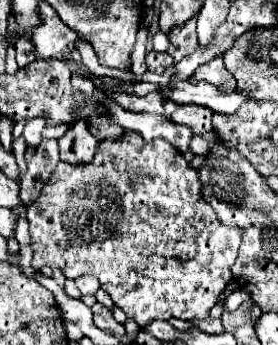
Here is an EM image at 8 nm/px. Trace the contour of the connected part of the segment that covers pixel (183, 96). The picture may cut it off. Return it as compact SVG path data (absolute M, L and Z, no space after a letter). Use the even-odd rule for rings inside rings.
M205 80L179 82L171 92L169 86L161 86L161 94L177 104L203 104L209 106L213 112L223 114L235 112L247 100L247 94L241 94L239 88L235 88L231 94L225 94L219 86L213 86Z

